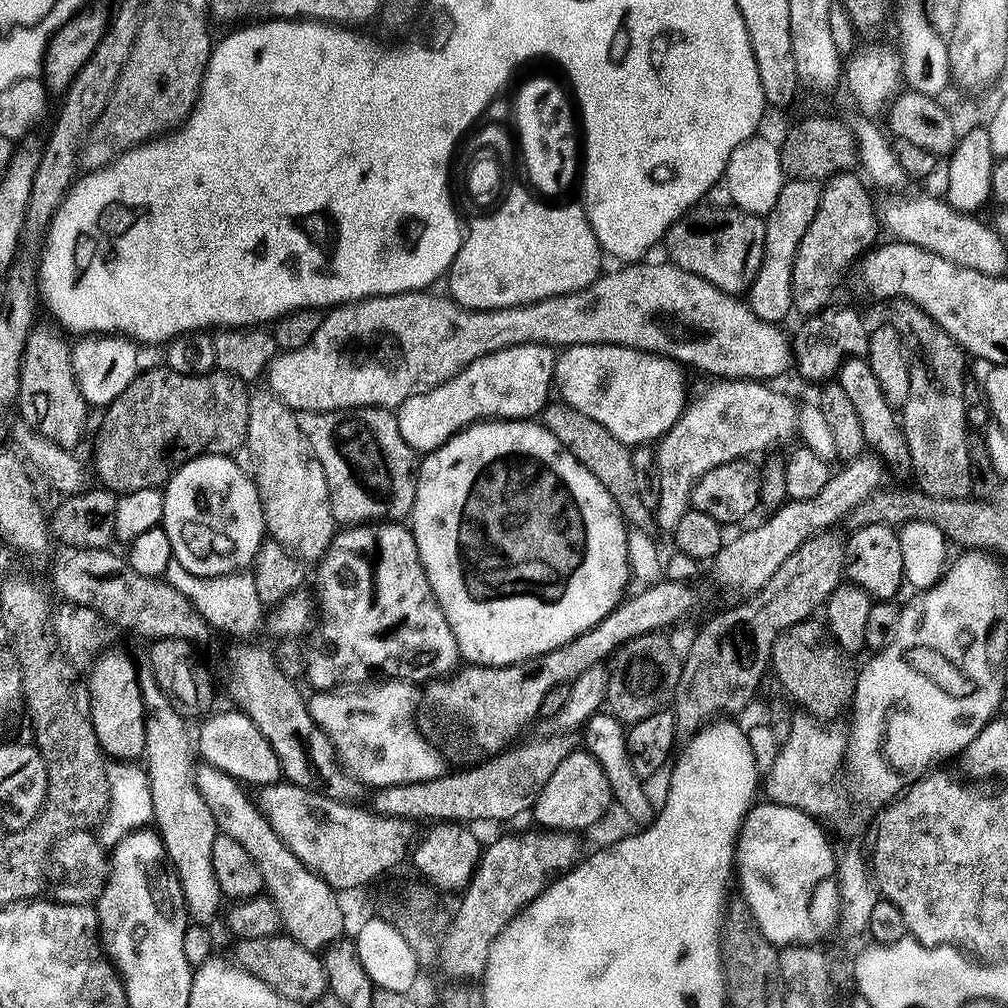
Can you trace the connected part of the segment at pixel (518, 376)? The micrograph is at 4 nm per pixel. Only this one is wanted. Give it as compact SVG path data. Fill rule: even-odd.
M519 344L474 357L466 366L462 366L462 370L458 370L458 374L454 374L454 378L418 396L412 396L400 405L395 421L402 434L402 442L406 442L406 446L418 454L427 454L446 446L446 442L454 442L474 428L505 422L539 421L539 416L551 406L556 388L558 392L558 356L556 360L552 352L555 351L547 344Z

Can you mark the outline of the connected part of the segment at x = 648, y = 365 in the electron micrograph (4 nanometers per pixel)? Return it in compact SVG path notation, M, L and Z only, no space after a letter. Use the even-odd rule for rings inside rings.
M594 344L591 346L580 346L575 350L569 351L572 352L568 357L563 357L562 360L562 388L568 391L568 396L573 405L579 411L584 412L590 418L594 418L594 422L598 422L602 426L606 426L606 430L610 430L610 434L614 434L618 437L619 440L625 442L640 442L643 436L652 436L655 432L664 432L667 433L669 430L676 427L677 424L683 423L684 417L689 415L689 412L696 400L698 395L706 395L716 388L716 383L718 383L718 377L716 373L707 371L703 368L700 368L696 364L691 364L688 360L682 360L678 356L673 356L666 352L639 352L633 348L623 348L617 344Z

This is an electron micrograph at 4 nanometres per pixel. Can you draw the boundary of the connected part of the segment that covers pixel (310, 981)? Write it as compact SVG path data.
M277 934L257 940L240 940L237 945L235 963L257 976L262 982L269 984L287 1000L293 1000L296 1005L313 1006L329 995L323 959L306 946L302 946L292 936Z

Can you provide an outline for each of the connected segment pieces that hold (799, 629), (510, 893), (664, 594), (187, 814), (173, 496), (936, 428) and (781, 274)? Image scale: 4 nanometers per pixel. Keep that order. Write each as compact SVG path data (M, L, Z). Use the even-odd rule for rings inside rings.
M809 618L781 633L774 642L770 668L776 671L793 705L801 704L800 708L817 722L836 722L852 703L858 668L848 661L849 653L840 648L829 629L817 620Z
M535 831L528 832L525 836L504 836L501 840L494 841L485 852L483 849L476 871L472 873L472 881L467 888L463 889L459 897L460 905L451 913L449 930L445 932L445 938L441 944L438 971L440 970L448 982L472 982L483 977L484 967L488 965L490 958L490 950L505 926L519 912L523 912L530 901L542 895L553 877L567 873L581 863L580 844L576 841L579 839L575 835L566 832Z
M669 579L663 583L637 596L629 595L595 627L575 636L569 644L558 646L553 652L544 652L541 656L519 664L508 664L505 668L464 666L447 678L429 683L418 712L420 733L449 765L456 764L452 766L474 766L499 756L532 719L540 716L542 698L550 694L554 685L571 685L582 670L604 664L607 656L608 659L613 657L624 644L650 632L664 630L667 624L695 610L700 596L692 589L691 583L679 584Z
M146 662L141 663L138 675L144 699L144 756L148 760L146 771L152 791L152 820L164 841L167 859L180 879L189 921L212 926L222 905L218 878L214 874L214 838L218 829L214 814L210 814L210 806L206 806L196 788L196 768L192 764L194 740L188 737L185 717L158 686L152 667Z
M195 456L188 460L168 479L164 493L164 519L162 527L170 538L172 558L190 576L228 578L239 568L253 563L266 539L264 511L254 480L242 474L232 456Z
M889 304L886 323L903 343L904 340L908 343L912 368L916 371L905 375L904 390L894 411L908 447L907 459L912 462L916 480L920 483L917 484L919 491L932 496L948 496L952 500L971 497L972 456L960 433L962 412L958 407L958 388L953 379L954 357L949 342L922 314L905 304Z
M818 176L785 183L778 194L778 202L774 202L774 206L767 214L764 265L760 271L754 295L755 315L765 321L776 320L779 316L786 315L791 310L792 303L797 303L796 271L800 247L806 238L806 230L810 230L822 206L823 193L824 181Z

